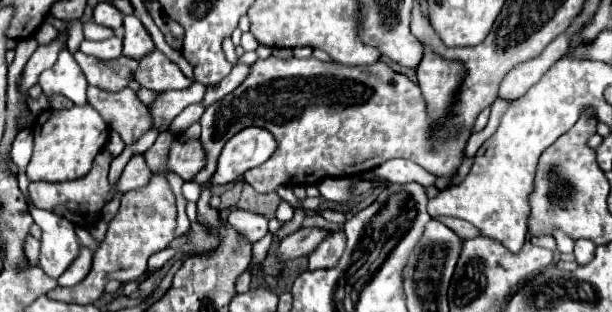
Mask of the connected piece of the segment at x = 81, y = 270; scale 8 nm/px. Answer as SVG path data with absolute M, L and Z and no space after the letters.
M81 248L81 254L77 256L77 260L65 270L65 274L61 274L61 278L57 280L59 286L73 286L79 284L91 270L91 260L93 254L87 248Z

